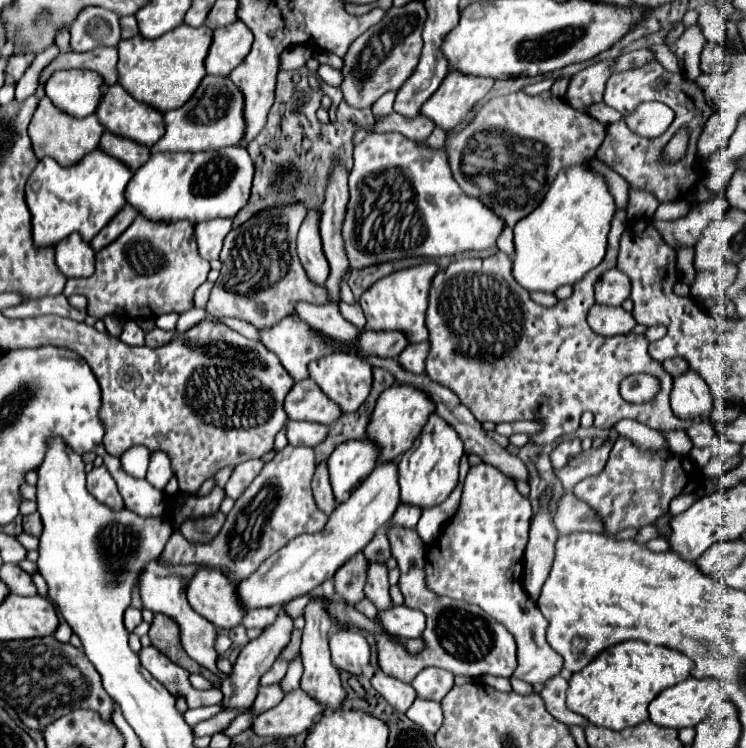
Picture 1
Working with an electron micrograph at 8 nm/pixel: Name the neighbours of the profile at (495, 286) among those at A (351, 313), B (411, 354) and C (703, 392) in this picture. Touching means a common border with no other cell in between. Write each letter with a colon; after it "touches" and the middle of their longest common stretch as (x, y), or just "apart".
A: apart
B: touches (427, 356)
C: touches (672, 409)

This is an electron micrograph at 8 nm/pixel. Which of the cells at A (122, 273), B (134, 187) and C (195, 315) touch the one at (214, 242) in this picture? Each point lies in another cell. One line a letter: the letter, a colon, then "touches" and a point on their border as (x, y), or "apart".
A: touches (196, 245)
B: touches (214, 218)
C: apart

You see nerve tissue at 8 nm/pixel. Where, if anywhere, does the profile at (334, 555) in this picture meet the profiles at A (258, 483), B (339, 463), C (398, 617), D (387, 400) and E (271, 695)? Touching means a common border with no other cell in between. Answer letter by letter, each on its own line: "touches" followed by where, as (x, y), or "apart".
A: touches (286, 545)
B: touches (359, 485)
C: apart
D: touches (388, 461)
E: apart

